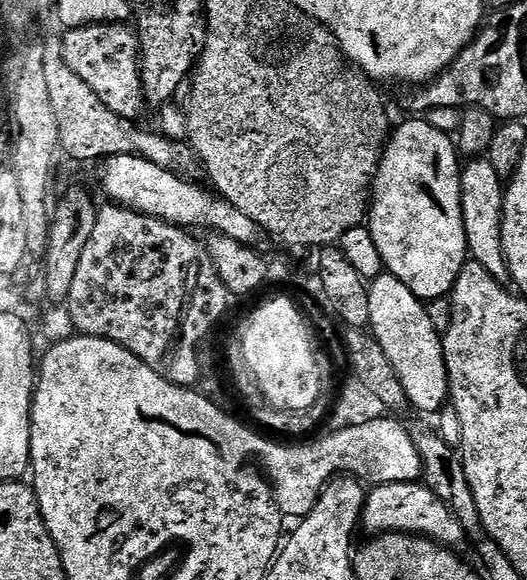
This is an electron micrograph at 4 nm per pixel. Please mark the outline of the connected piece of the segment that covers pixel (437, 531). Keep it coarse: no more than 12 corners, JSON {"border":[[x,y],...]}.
{"border":[[419,481],[368,492],[368,534],[414,533],[459,547],[461,523]]}

